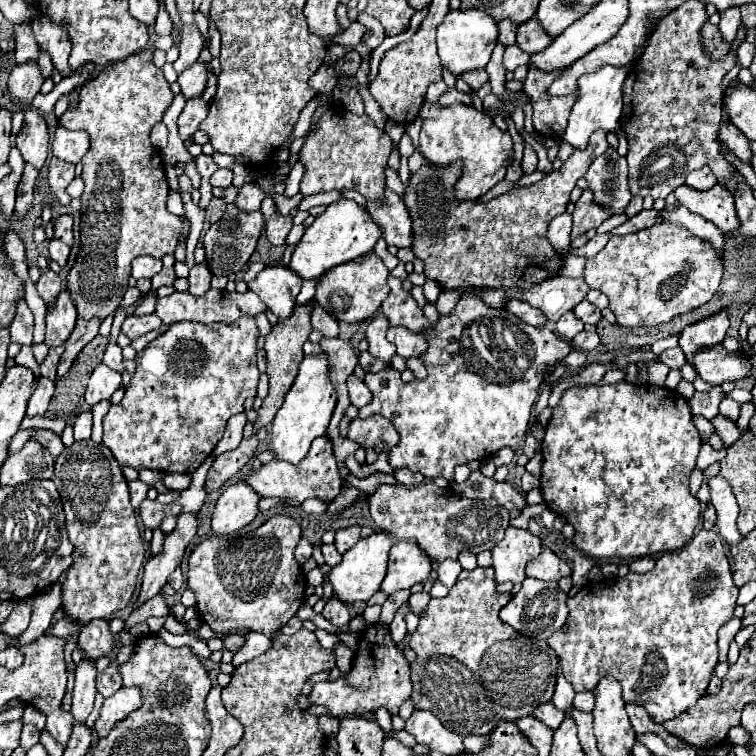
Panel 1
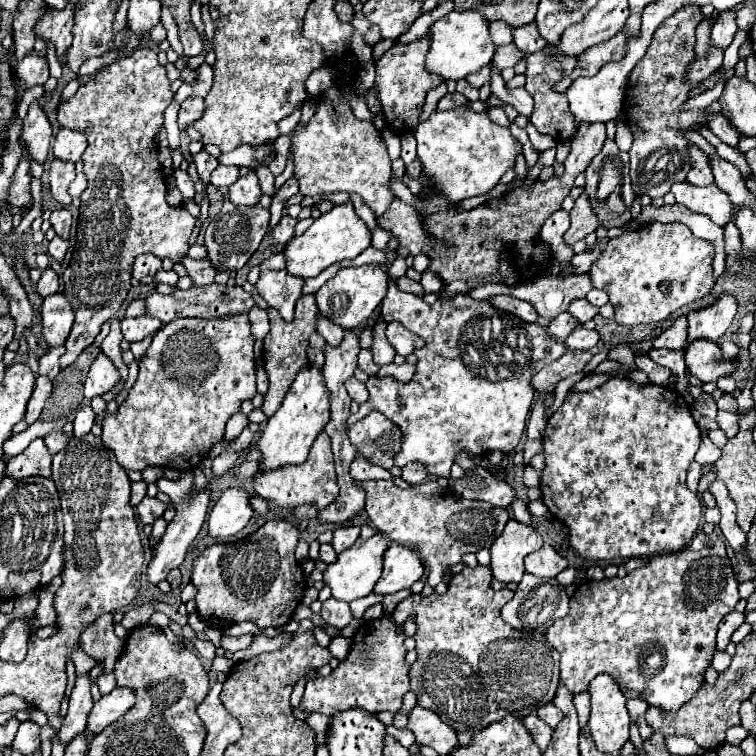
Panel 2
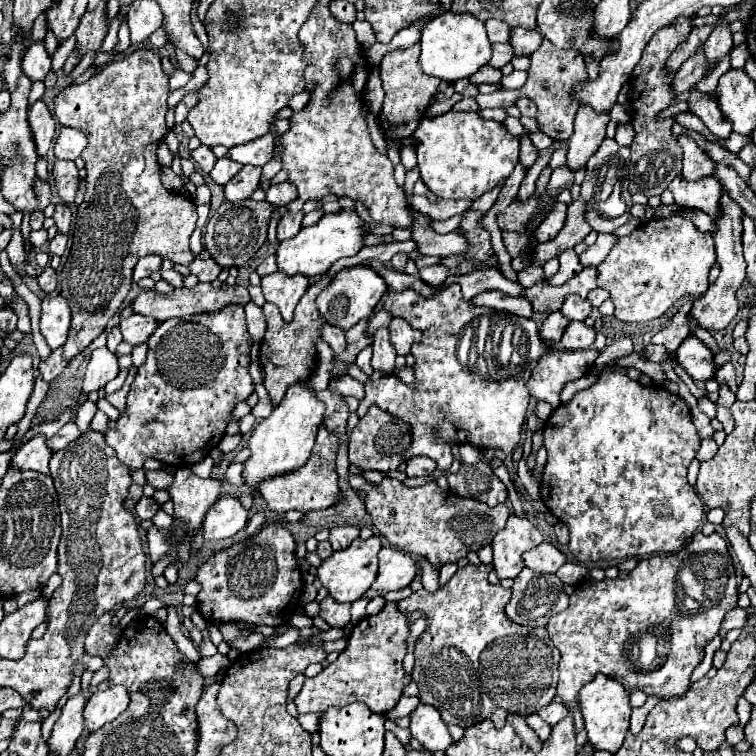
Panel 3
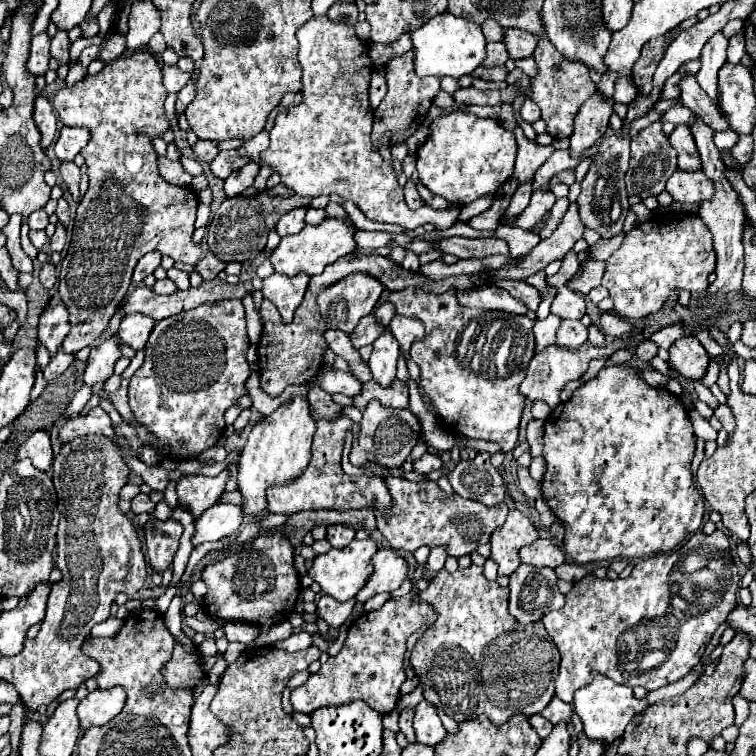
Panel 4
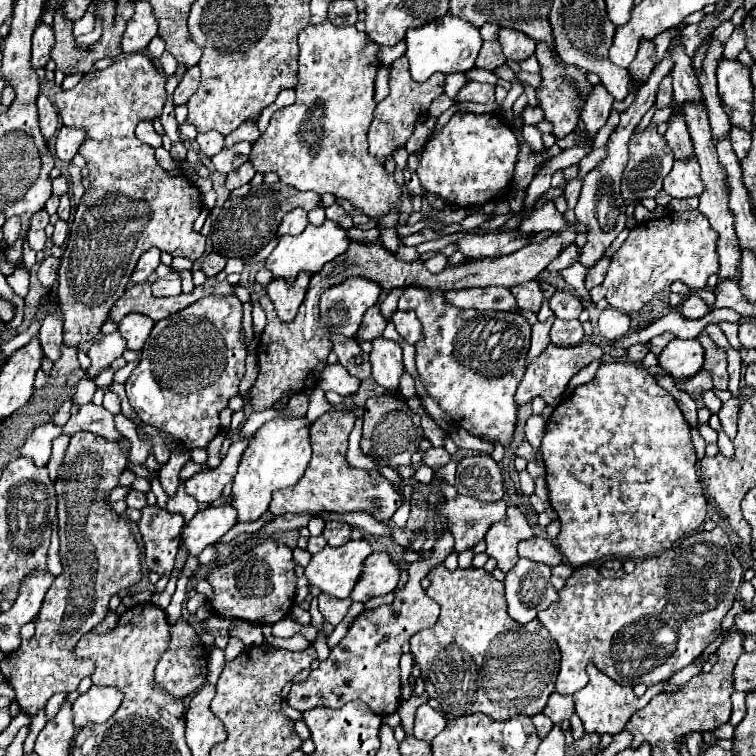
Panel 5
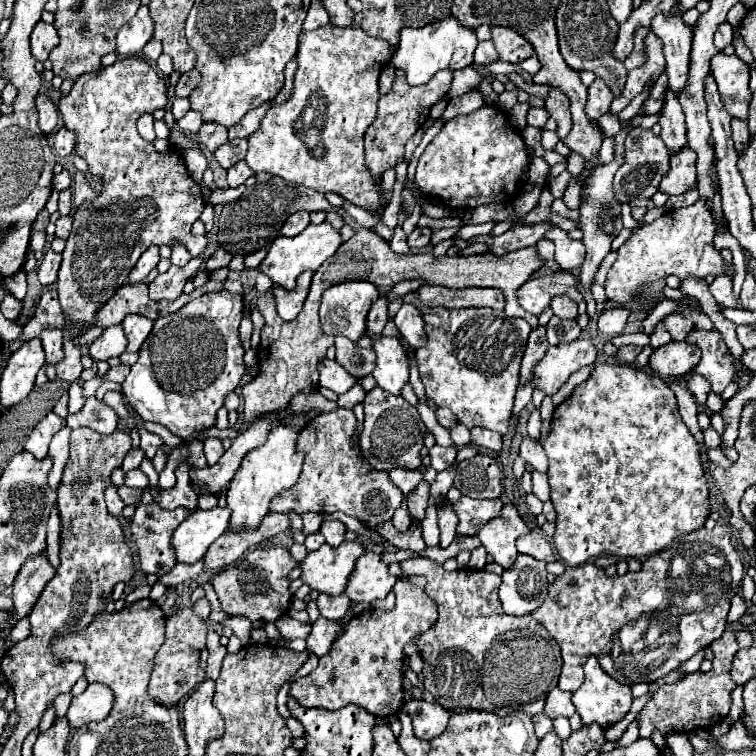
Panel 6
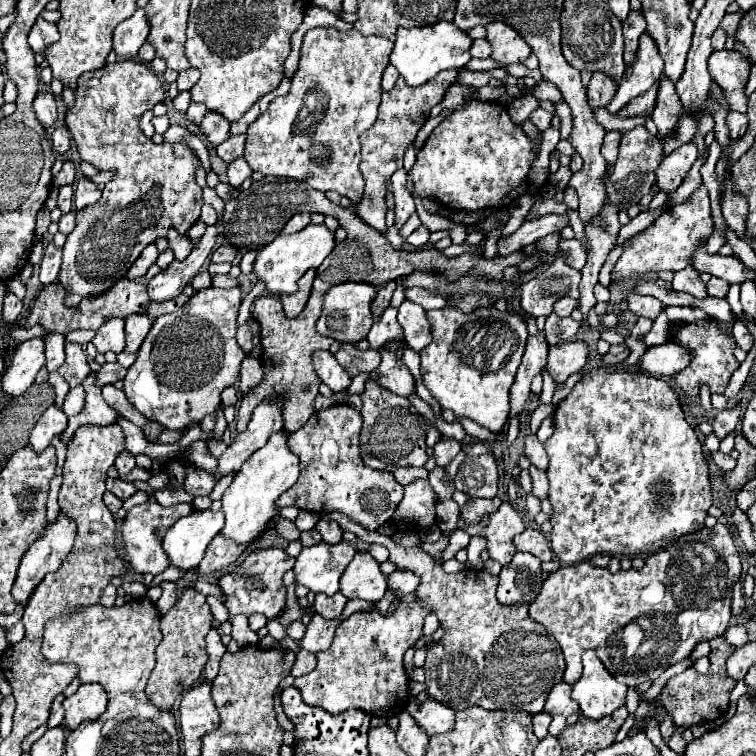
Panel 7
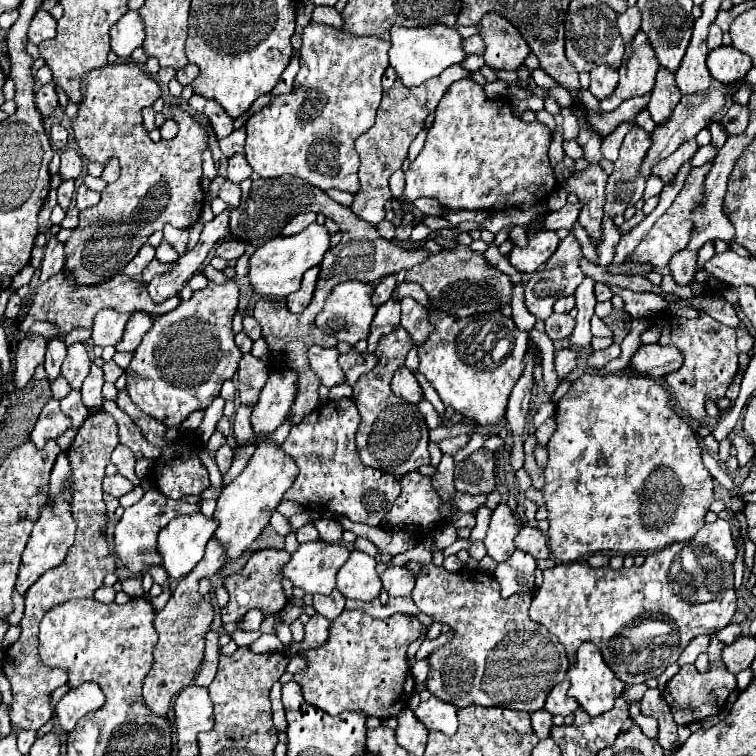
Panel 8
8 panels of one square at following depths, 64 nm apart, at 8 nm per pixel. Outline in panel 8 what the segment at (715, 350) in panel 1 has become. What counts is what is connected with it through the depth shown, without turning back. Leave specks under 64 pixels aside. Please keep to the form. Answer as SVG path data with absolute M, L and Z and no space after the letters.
M642 344L636 354L630 356L630 364L628 368L632 372L638 372L642 376L650 376L650 378L662 378L668 372L674 372L676 368L680 368L680 360L684 360L680 356L680 350L672 348L672 346L660 346L660 344Z

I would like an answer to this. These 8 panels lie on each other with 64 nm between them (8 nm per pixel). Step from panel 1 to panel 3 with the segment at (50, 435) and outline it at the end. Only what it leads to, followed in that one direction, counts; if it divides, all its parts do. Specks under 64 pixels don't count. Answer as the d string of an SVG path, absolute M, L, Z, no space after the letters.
M70 420L70 422L66 422L66 424L58 430L58 434L56 434L56 436L52 436L52 438L48 440L48 446L56 452L56 450L60 450L60 448L68 446L72 440L80 438L82 434L84 434L84 432L76 426L76 422L74 422L74 420Z

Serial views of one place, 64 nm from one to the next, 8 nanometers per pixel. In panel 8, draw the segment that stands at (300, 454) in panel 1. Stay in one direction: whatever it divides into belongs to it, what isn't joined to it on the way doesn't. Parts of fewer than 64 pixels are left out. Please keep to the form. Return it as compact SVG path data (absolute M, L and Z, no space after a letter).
M264 442L264 444L256 446L256 452L248 460L248 464L240 472L240 476L222 488L222 494L218 498L216 512L212 518L218 522L214 538L224 548L226 564L238 560L242 556L242 552L248 550L250 544L260 536L260 532L268 524L272 512L280 504L284 492L288 490L288 486L292 486L296 472L298 472L298 468L296 468L294 460L282 448L274 448L272 444Z

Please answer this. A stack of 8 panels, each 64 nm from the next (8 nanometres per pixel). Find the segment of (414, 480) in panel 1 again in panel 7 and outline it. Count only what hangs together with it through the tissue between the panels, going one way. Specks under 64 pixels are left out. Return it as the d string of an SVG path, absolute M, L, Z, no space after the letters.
M442 438L436 446L434 446L434 454L436 454L436 464L438 466L448 466L452 462L452 458L458 454L458 450L462 450L462 442L454 440L454 438Z

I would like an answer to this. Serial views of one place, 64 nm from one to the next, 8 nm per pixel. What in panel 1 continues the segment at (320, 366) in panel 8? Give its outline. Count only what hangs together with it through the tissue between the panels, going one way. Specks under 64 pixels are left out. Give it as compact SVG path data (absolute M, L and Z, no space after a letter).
M352 374L346 384L348 384L348 392L350 392L350 402L352 402L356 408L362 408L362 406L366 406L366 404L370 402L372 394L370 394L370 390L366 388L366 384L364 384L362 380L358 380L358 378Z

